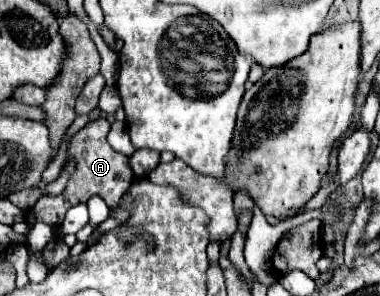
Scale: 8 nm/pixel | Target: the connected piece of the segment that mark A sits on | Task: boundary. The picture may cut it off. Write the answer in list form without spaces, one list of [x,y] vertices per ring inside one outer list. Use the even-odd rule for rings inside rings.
[[[100,117],[92,123],[88,123],[84,129],[80,129],[72,137],[70,147],[68,147],[68,157],[72,157],[76,161],[76,173],[70,177],[66,189],[58,197],[40,197],[38,203],[26,215],[28,231],[34,227],[36,221],[42,221],[54,229],[54,239],[44,249],[30,251],[30,257],[40,259],[48,269],[54,269],[62,259],[66,259],[70,255],[70,247],[62,241],[64,235],[60,233],[60,225],[62,225],[68,209],[78,203],[86,203],[92,195],[102,197],[108,207],[114,207],[114,205],[118,205],[118,197],[122,197],[122,189],[126,189],[126,185],[130,185],[130,181],[134,181],[134,173],[128,165],[128,157],[122,153],[116,153],[108,145],[108,141],[106,141],[108,131],[110,131],[110,123],[104,117]],[[28,217],[30,217],[30,221],[28,221]]]

